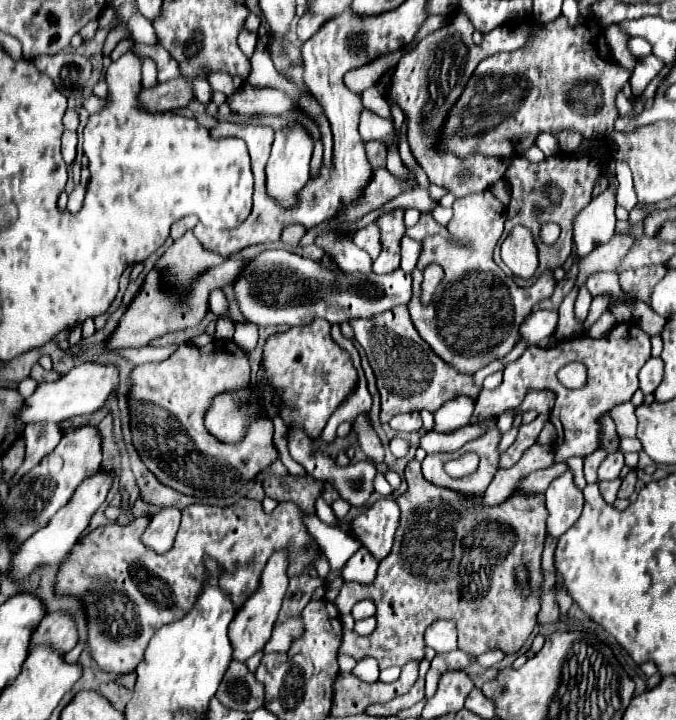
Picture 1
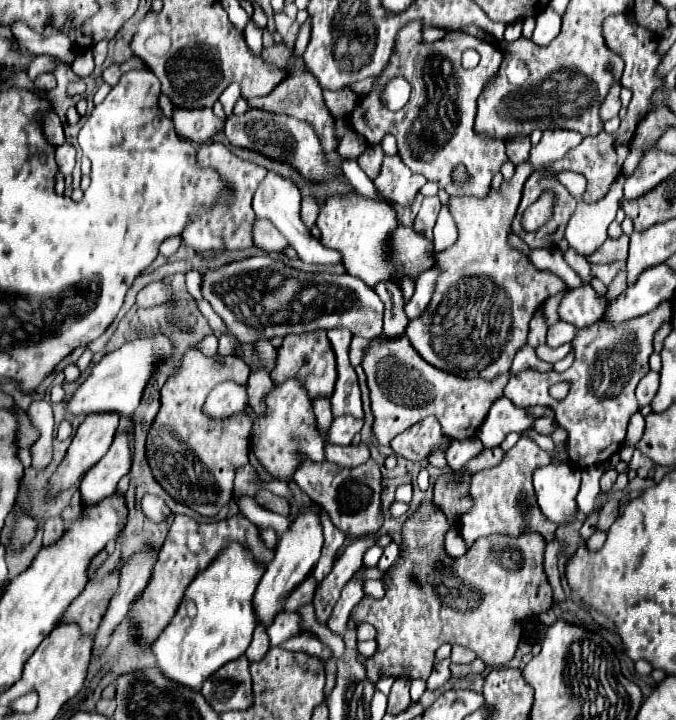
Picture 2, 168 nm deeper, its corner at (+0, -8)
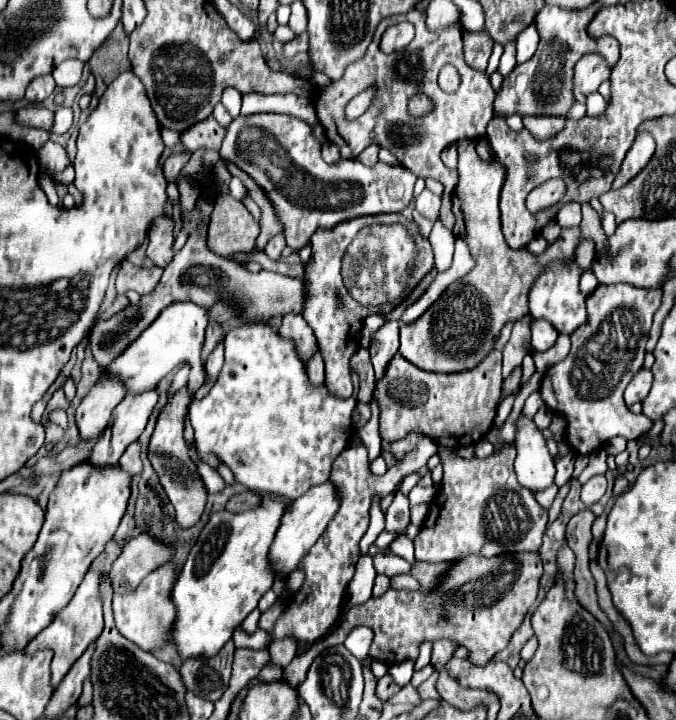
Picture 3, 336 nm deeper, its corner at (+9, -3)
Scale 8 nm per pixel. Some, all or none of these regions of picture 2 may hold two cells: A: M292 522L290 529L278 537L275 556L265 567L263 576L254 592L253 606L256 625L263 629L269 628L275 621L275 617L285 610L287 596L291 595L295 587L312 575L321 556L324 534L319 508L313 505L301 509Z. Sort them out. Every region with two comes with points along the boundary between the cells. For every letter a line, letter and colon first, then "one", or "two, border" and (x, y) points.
A: one

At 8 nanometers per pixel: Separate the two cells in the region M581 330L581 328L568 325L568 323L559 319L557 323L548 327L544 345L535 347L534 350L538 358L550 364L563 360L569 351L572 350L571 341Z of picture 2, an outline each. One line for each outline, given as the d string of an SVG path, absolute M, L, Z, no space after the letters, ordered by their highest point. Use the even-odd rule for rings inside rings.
M560 320L548 327L546 332L546 341L544 345L549 348L558 348L559 346L571 343L574 340L575 335L582 329L577 326L568 325L564 321Z
M566 343L554 349L547 347L547 345L540 345L535 347L534 350L541 360L555 364L568 355L569 351L572 350L572 344Z

